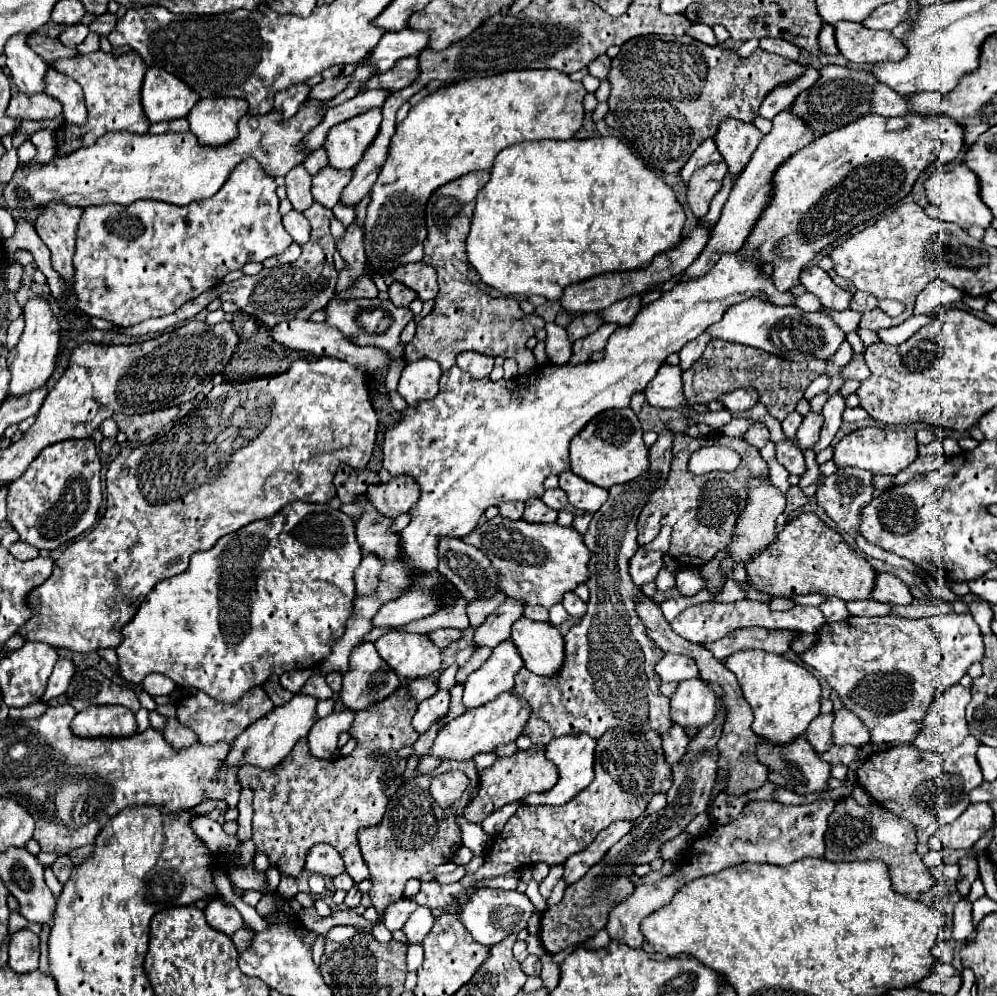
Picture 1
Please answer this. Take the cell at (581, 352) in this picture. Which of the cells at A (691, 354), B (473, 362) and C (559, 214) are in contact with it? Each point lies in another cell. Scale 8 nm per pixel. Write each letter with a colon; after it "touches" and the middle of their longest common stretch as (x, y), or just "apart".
A: apart
B: apart
C: apart

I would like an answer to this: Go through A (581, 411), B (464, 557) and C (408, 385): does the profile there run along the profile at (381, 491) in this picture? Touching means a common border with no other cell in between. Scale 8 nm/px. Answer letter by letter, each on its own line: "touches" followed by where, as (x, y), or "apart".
A: touches (416, 484)
B: apart
C: apart

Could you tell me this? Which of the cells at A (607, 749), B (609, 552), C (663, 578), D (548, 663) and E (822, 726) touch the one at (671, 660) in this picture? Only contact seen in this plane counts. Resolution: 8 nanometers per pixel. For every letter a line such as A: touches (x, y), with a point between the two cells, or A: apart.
A: apart
B: touches (656, 671)
C: apart
D: apart
E: apart

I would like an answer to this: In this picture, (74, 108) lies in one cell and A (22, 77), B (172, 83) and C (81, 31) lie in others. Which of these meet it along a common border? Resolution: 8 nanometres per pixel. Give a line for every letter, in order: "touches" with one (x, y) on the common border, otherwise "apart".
A: touches (46, 79)
B: apart
C: apart

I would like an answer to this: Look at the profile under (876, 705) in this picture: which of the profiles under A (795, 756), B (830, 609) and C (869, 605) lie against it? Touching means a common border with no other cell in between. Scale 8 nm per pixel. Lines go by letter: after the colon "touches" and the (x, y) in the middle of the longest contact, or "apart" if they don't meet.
A: apart
B: touches (838, 620)
C: touches (870, 616)

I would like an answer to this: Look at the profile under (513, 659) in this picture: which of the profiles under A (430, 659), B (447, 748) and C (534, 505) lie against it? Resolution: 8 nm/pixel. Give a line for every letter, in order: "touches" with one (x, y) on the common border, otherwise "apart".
A: apart
B: touches (489, 701)
C: apart

